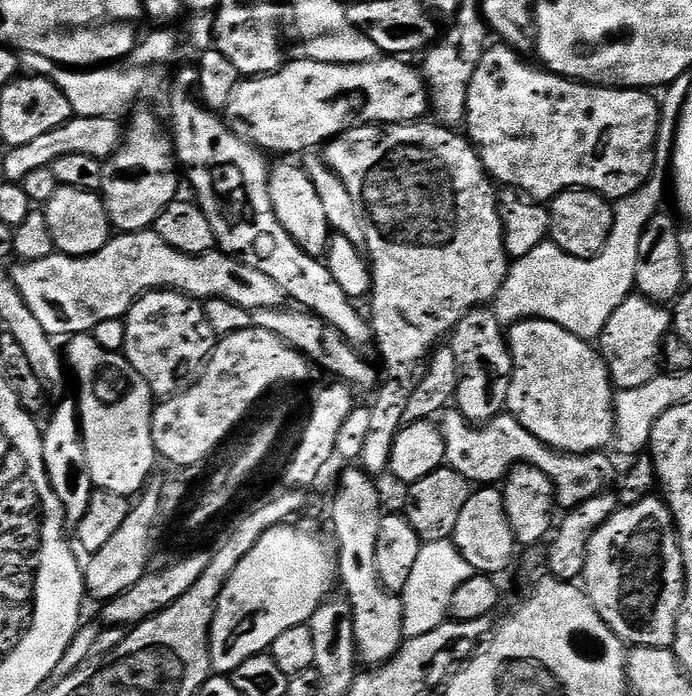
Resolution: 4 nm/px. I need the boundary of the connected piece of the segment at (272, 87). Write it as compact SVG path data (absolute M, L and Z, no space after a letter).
M299 58L300 60L289 59L276 72L271 72L265 76L249 76L242 78L234 86L234 94L230 94L230 102L226 109L226 119L229 128L233 132L240 135L243 140L248 140L256 145L257 148L265 153L272 152L304 152L307 148L319 149L321 145L329 140L335 140L337 136L343 135L350 129L362 124L406 124L409 122L419 121L421 118L427 117L430 112L430 88L426 83L421 69L419 67L411 68L408 62L400 58L377 58L370 62L362 62L361 64L331 64L330 62L314 62L307 58Z

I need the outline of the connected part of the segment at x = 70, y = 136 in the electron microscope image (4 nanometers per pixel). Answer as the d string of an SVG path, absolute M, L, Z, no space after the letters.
M73 115L58 130L49 130L46 134L34 138L34 142L26 142L26 146L8 148L4 156L4 176L8 182L22 182L26 174L34 170L51 168L58 158L66 154L86 154L90 158L101 162L114 155L120 149L122 143L122 124L117 117L110 118L86 118L85 116Z

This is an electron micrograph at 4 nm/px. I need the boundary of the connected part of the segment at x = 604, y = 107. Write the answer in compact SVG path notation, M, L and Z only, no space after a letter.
M493 43L482 54L482 62L478 62L478 70L474 70L474 78L470 78L468 87L468 115L466 117L466 135L472 142L484 170L497 185L516 188L524 195L541 202L551 202L567 188L586 188L596 192L609 202L615 202L634 194L652 176L656 166L656 139L660 125L660 105L651 91L638 88L605 88L603 84L585 84L579 80L570 80L566 76L557 76L554 72L531 68L518 53L504 44Z

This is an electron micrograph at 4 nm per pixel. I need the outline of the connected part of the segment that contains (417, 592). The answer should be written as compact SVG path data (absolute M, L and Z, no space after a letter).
M439 540L429 544L421 543L418 559L410 570L410 578L404 591L399 593L402 602L402 626L405 637L426 634L429 630L438 630L444 621L449 619L450 602L458 586L466 582L466 578L474 575L474 569L466 558L456 549L452 540Z

